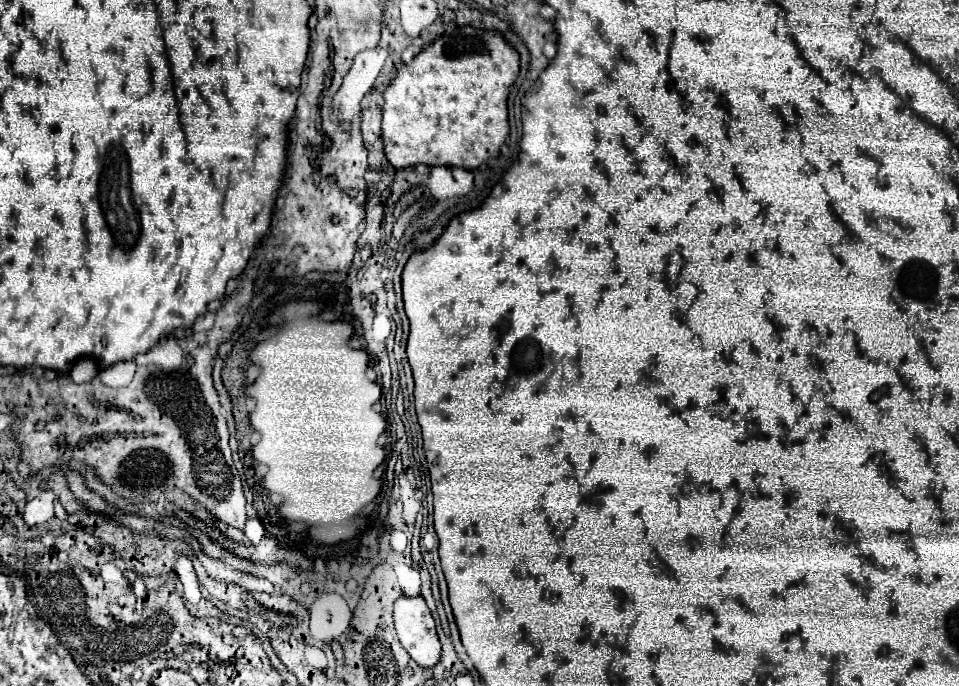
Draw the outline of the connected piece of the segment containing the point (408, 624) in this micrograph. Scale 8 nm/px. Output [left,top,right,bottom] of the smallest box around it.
[394,596,442,668]

